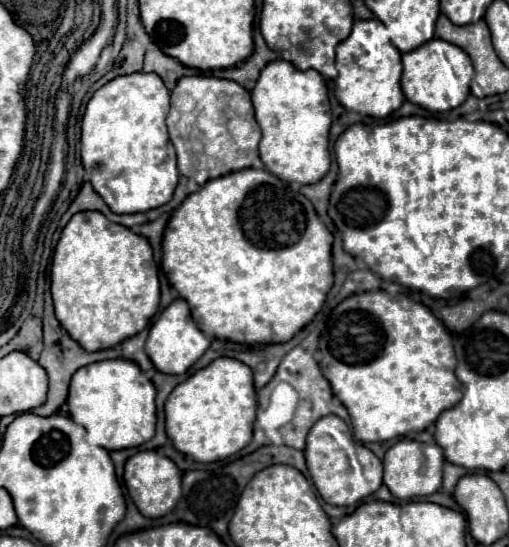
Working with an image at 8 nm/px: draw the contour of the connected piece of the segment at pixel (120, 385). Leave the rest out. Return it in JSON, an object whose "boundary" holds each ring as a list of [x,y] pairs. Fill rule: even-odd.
{"boundary":[[[101,360],[79,368],[71,380],[67,404],[69,416],[105,450],[135,448],[155,434],[155,386],[133,360]]]}

